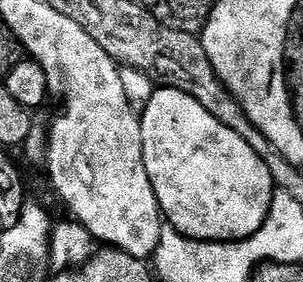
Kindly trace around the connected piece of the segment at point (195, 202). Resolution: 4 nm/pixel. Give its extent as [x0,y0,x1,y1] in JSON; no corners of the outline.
[140,87,274,243]

